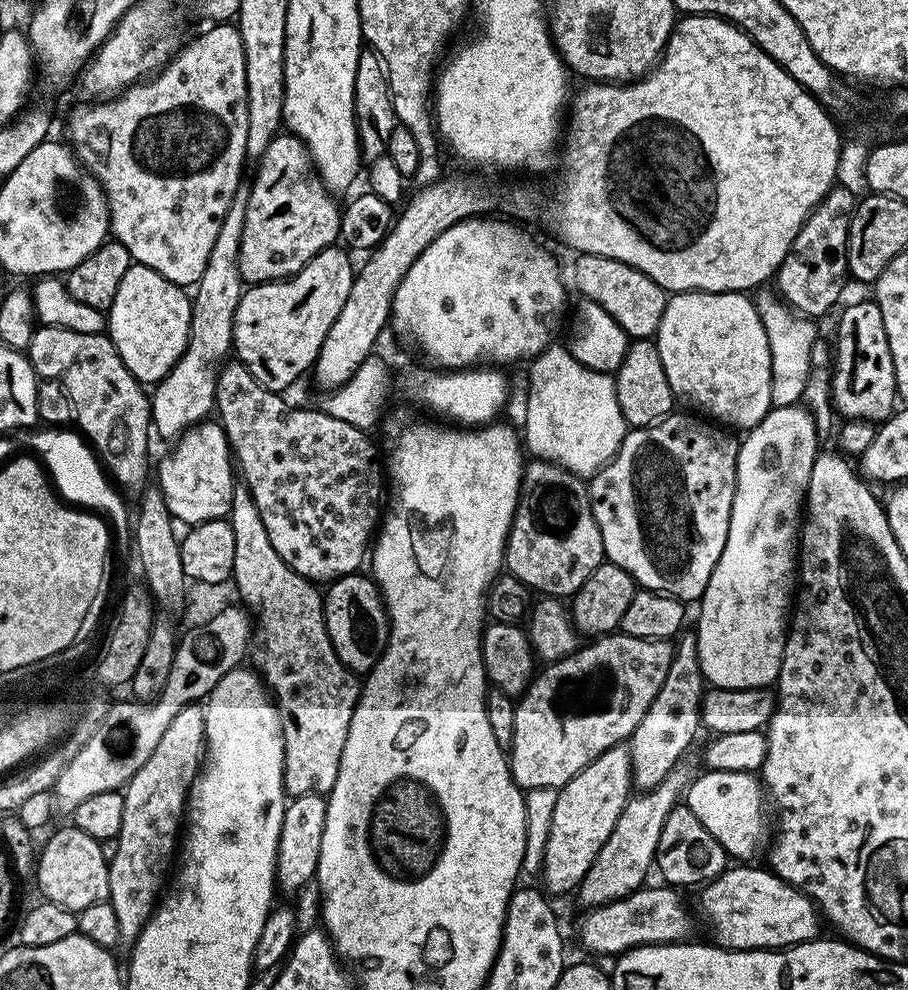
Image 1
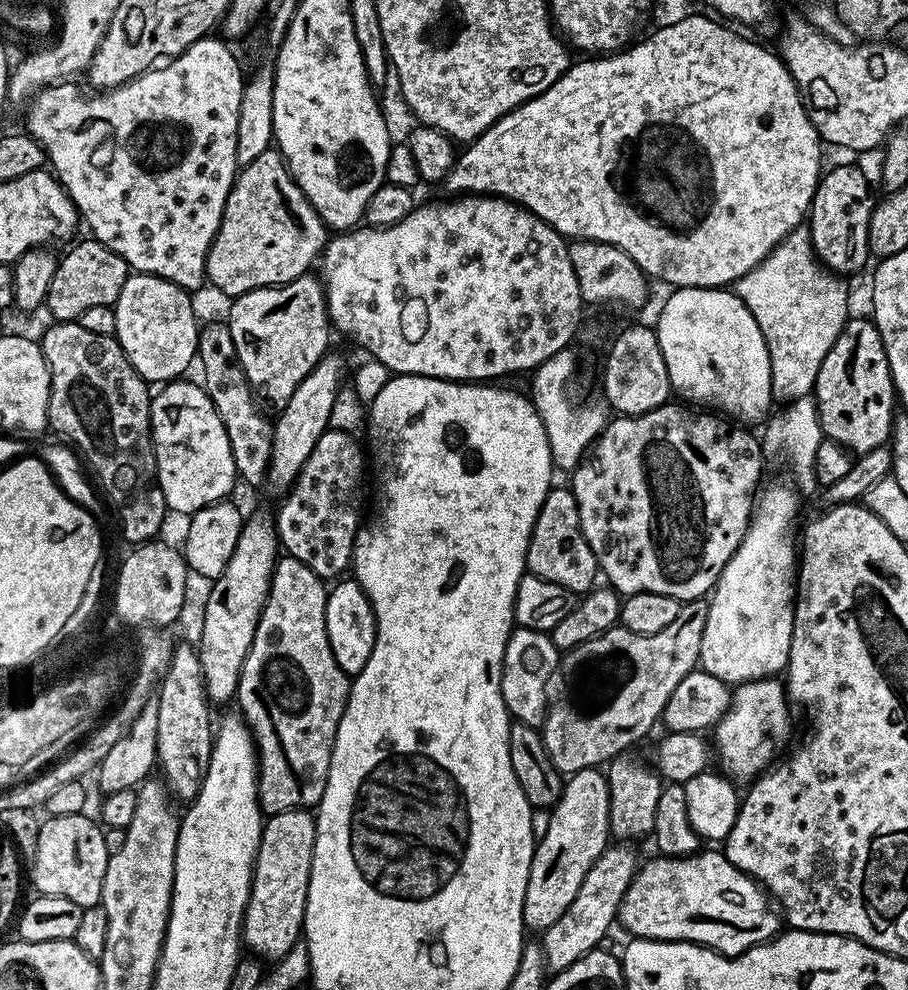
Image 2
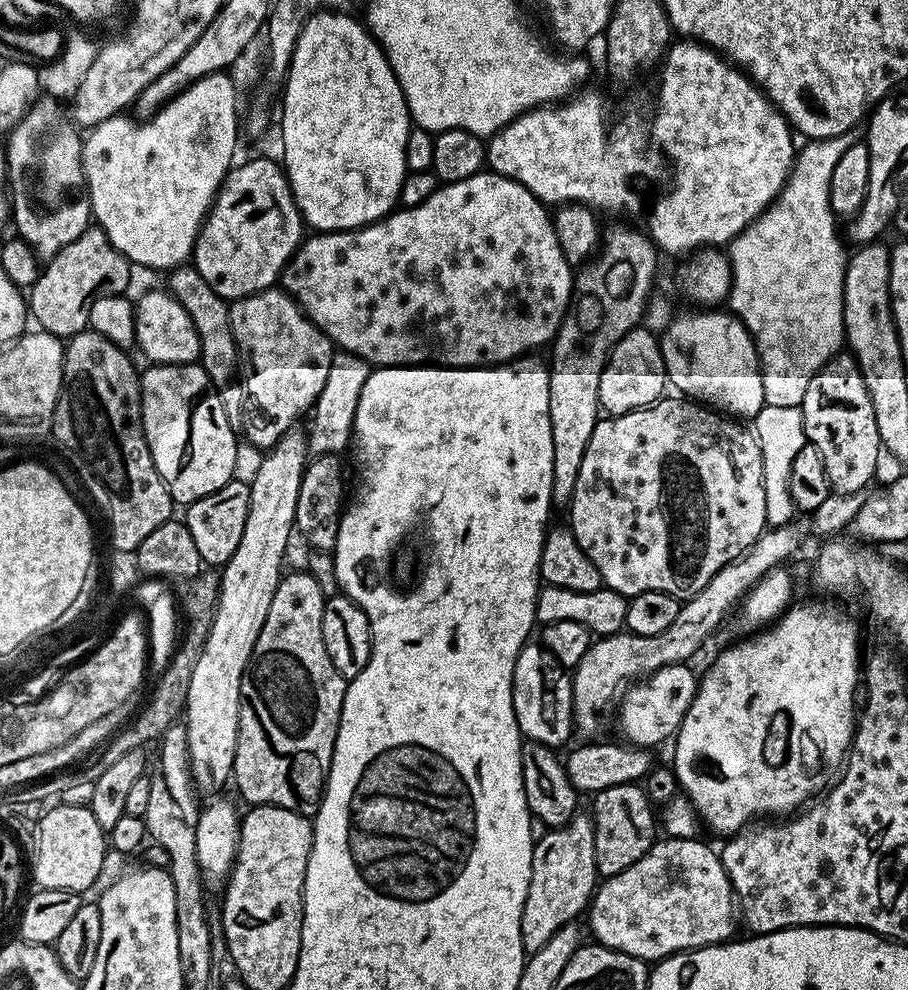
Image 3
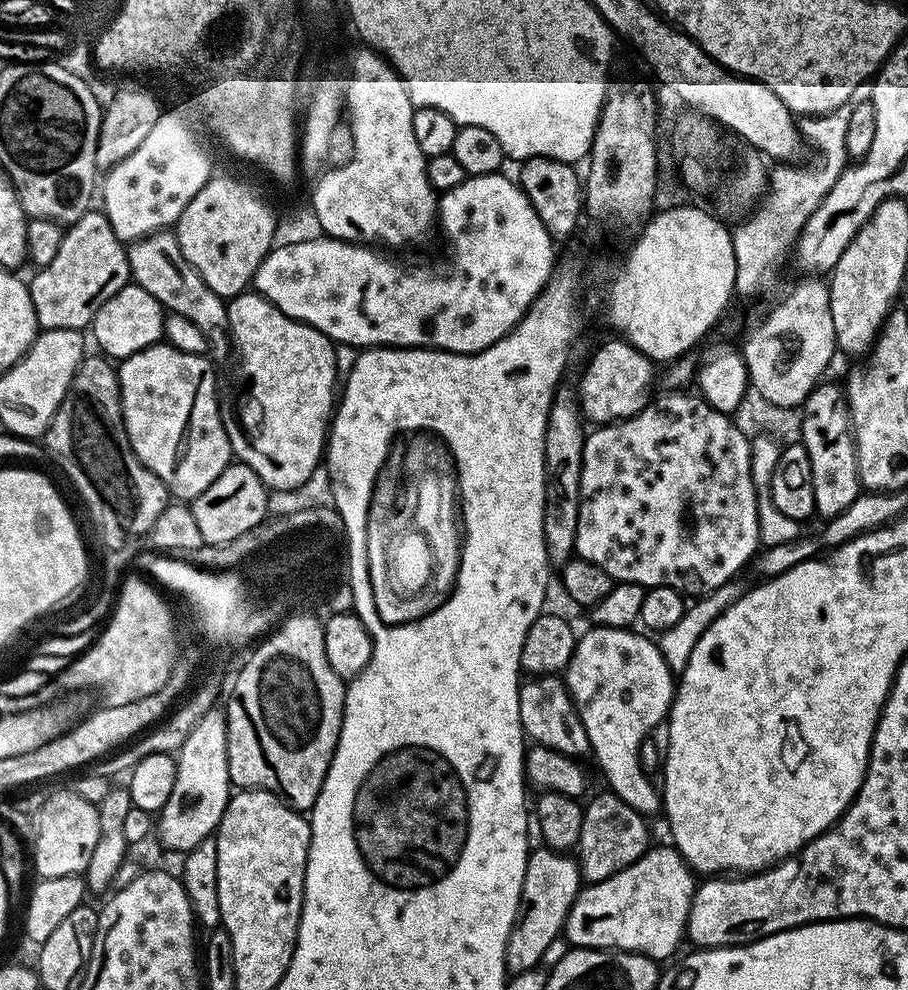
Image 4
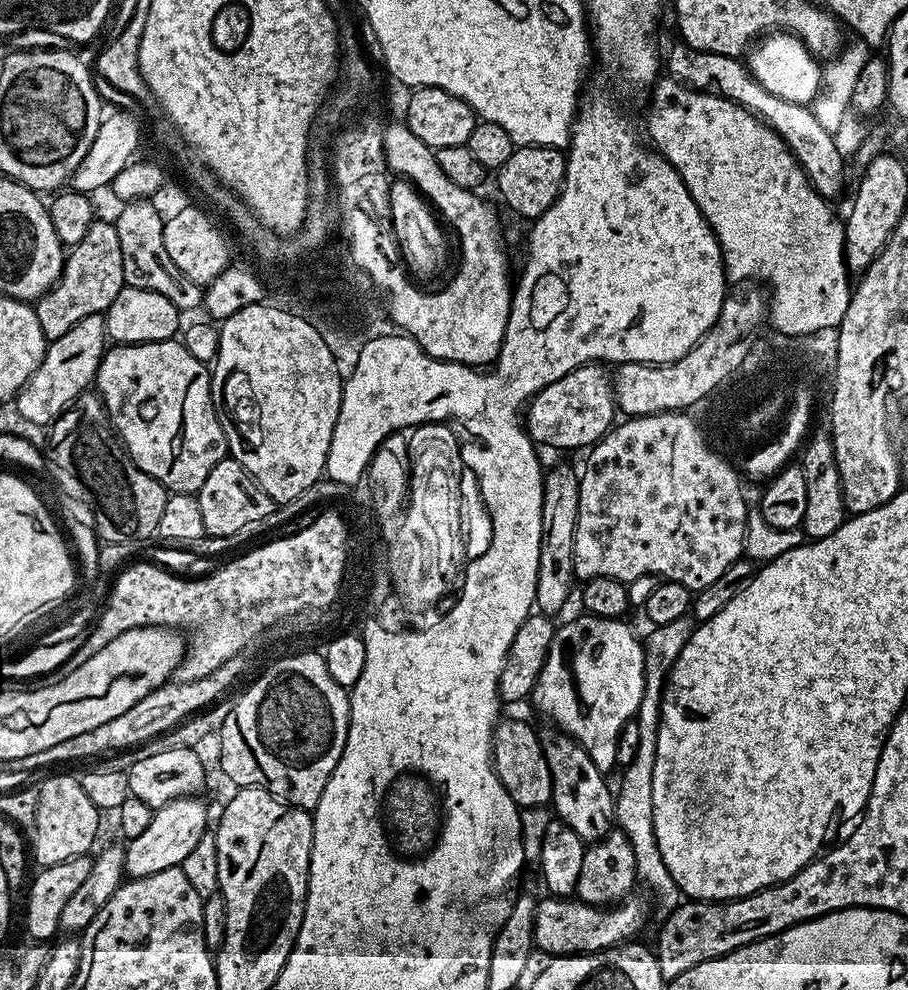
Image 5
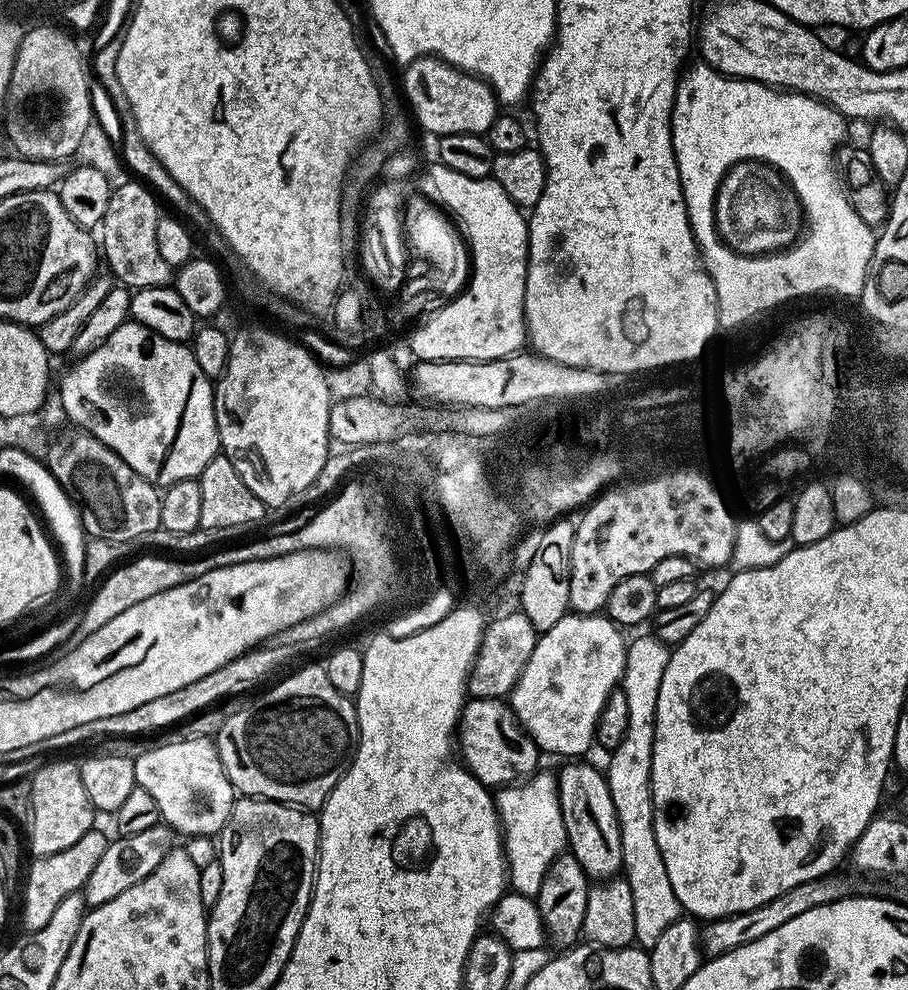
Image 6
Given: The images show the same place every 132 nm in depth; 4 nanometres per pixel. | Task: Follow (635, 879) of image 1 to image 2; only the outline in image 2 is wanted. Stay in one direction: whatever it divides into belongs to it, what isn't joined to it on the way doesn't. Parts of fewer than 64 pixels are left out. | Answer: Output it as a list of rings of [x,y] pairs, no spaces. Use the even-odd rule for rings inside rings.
[[[616,842],[605,848],[594,862],[594,866],[590,866],[586,878],[582,878],[582,886],[578,886],[578,894],[574,894],[574,902],[570,902],[570,906],[566,906],[566,914],[562,914],[562,918],[558,918],[558,922],[554,922],[554,926],[550,926],[543,932],[544,963],[549,973],[555,974],[574,966],[574,962],[578,962],[578,958],[582,958],[587,952],[597,951],[603,945],[600,943],[603,942],[604,935],[611,930],[612,924],[614,928],[617,923],[622,898],[626,894],[630,882],[636,877],[638,859],[636,860],[636,852],[632,848],[635,847],[624,842]]]

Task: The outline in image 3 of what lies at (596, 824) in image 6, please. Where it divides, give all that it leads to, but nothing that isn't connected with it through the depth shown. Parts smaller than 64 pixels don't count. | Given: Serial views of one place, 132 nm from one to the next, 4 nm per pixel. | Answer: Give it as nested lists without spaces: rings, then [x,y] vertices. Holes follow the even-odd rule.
[[[525,643],[514,662],[512,701],[514,714],[525,741],[533,740],[553,750],[574,736],[572,723],[572,677],[543,643]]]

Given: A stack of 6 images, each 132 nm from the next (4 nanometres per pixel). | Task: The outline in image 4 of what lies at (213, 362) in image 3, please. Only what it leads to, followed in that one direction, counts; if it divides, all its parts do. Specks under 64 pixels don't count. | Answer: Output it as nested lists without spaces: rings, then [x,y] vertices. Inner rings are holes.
[[[165,230],[144,236],[140,240],[133,240],[127,245],[128,271],[131,279],[142,290],[154,294],[158,302],[171,315],[190,318],[208,343],[207,355],[213,361],[219,362],[230,356],[233,347],[232,337],[228,330],[228,305],[226,300],[210,290],[206,282],[202,282],[200,275],[186,262],[182,250],[178,246],[175,231]]]

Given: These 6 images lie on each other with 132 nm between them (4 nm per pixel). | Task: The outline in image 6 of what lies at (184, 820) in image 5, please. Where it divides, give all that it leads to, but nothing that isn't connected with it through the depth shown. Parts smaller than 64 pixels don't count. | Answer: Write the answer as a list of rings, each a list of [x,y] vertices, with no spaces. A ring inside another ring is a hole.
[[[163,822],[150,826],[150,830],[142,830],[142,834],[117,835],[116,840],[113,839],[106,846],[106,854],[102,854],[98,866],[94,866],[90,878],[84,884],[82,895],[85,905],[89,909],[102,906],[110,902],[110,898],[118,898],[122,890],[130,890],[130,886],[154,874],[154,870],[158,870],[158,862],[162,862],[162,858],[166,858],[166,854],[174,847],[172,836],[173,829]]]

